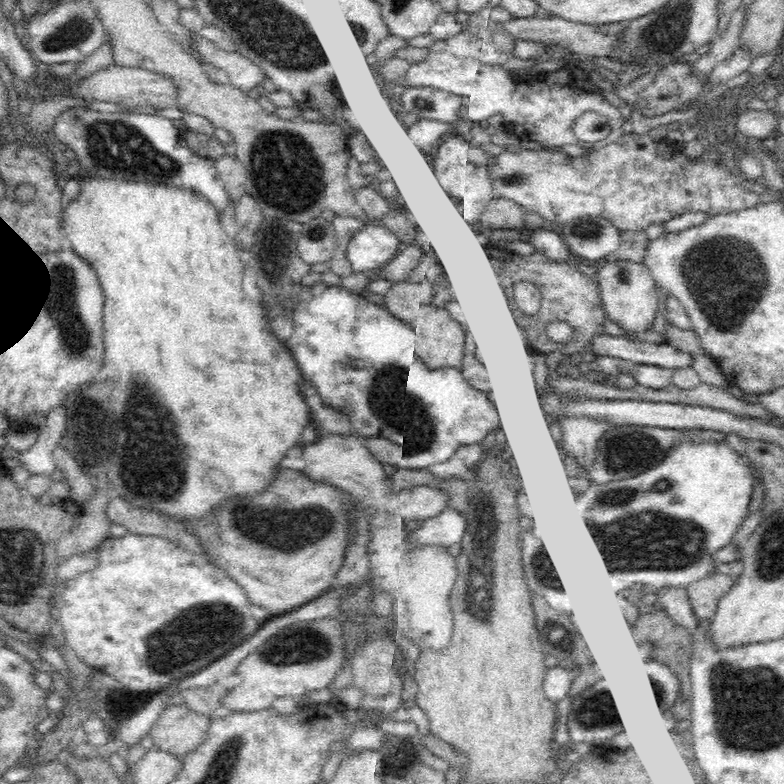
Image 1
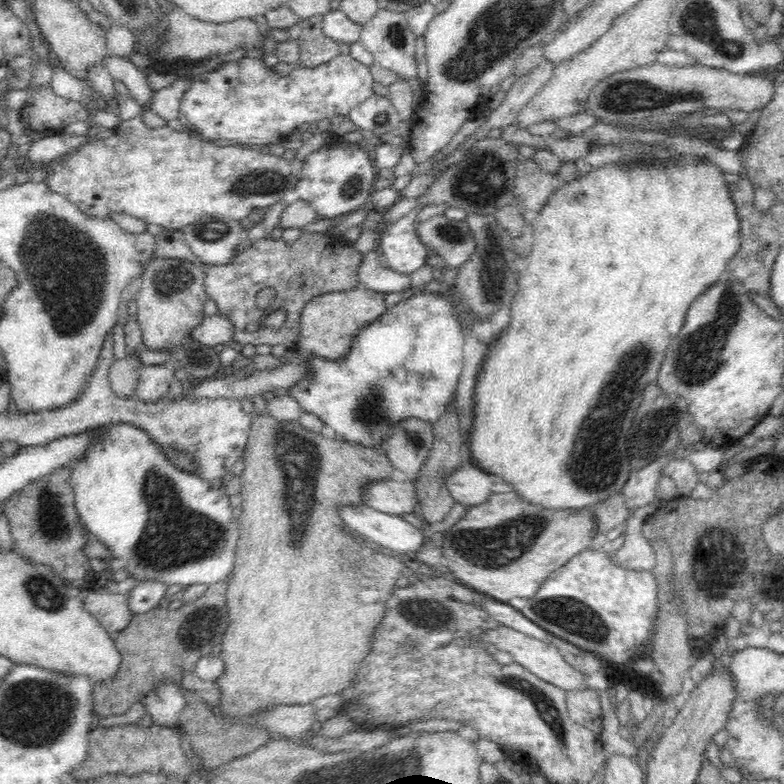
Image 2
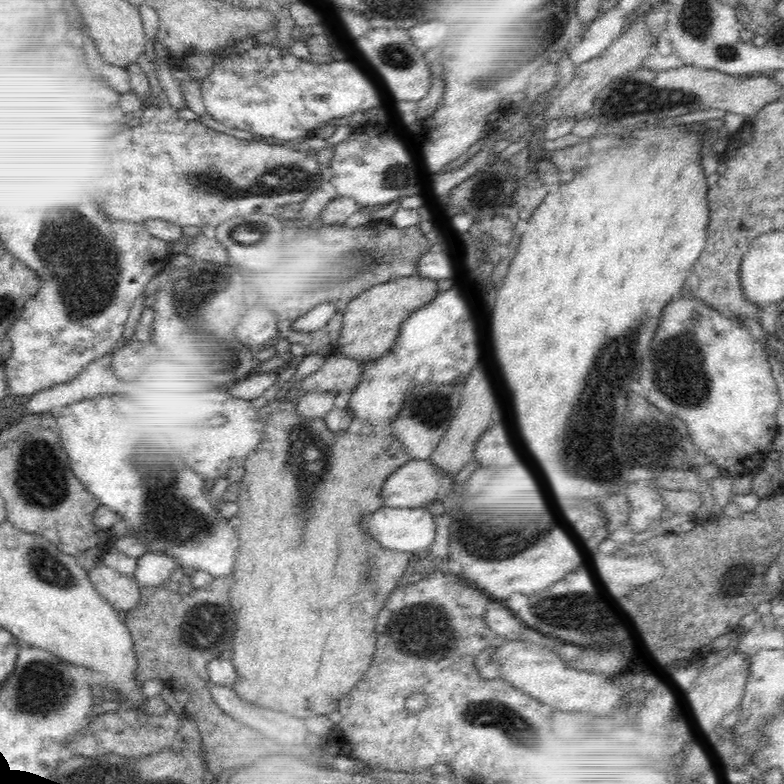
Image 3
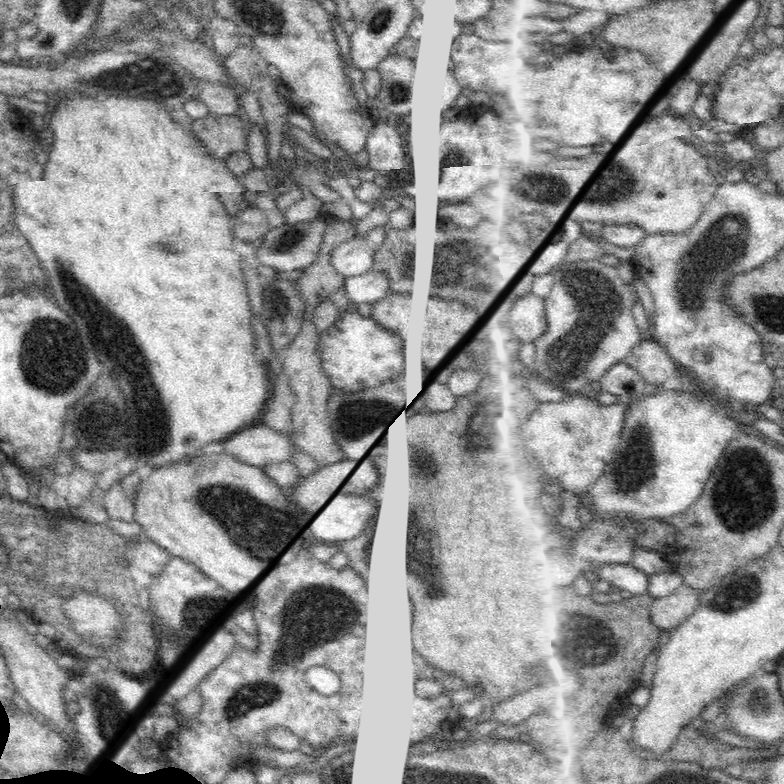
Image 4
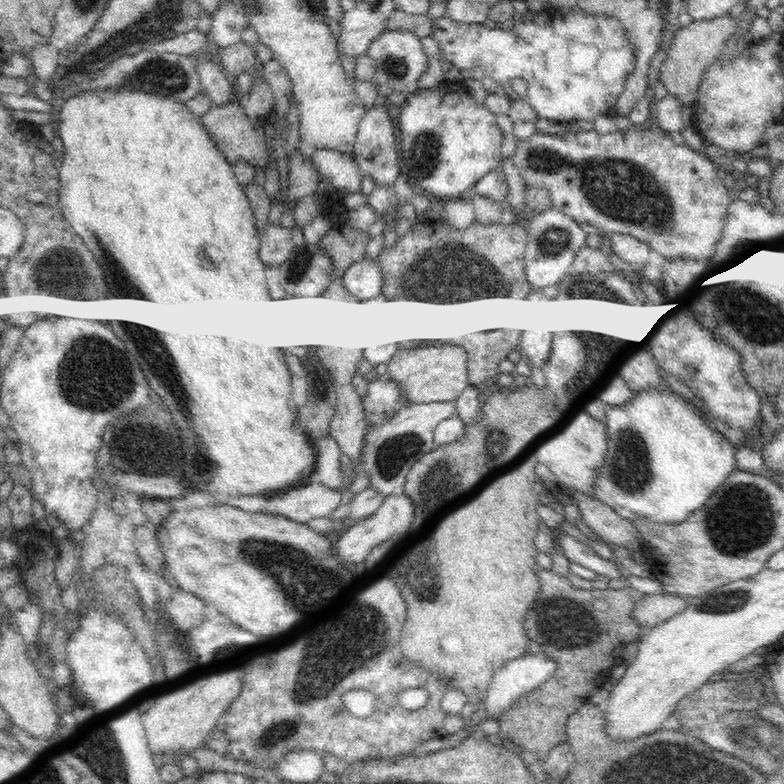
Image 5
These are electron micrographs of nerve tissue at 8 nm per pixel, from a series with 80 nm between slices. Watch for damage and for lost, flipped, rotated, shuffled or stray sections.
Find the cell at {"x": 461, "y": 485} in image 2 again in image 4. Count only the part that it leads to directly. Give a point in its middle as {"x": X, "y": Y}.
{"x": 255, "y": 445}

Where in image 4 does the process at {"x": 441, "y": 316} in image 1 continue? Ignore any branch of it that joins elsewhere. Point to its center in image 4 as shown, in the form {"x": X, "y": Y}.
{"x": 445, "y": 332}

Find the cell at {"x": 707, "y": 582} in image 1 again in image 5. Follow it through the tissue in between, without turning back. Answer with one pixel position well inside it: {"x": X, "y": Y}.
{"x": 658, "y": 606}

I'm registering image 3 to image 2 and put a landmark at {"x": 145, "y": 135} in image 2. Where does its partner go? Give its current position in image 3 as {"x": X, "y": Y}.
{"x": 171, "y": 129}

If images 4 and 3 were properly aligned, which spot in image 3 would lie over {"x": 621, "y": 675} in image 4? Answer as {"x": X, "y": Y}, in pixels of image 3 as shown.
{"x": 175, "y": 663}

